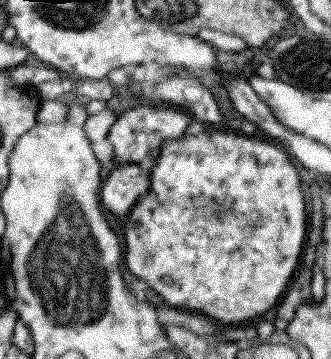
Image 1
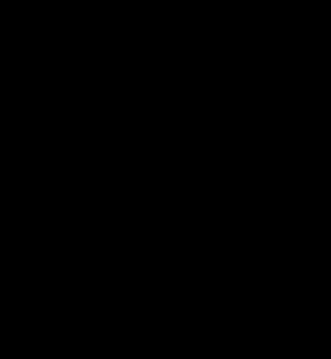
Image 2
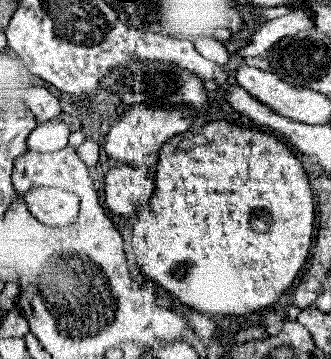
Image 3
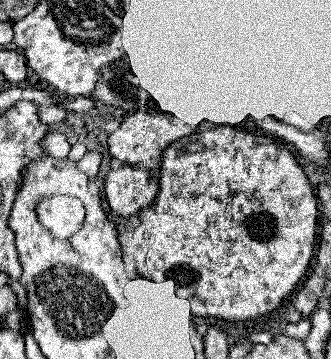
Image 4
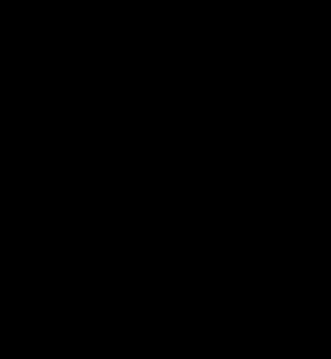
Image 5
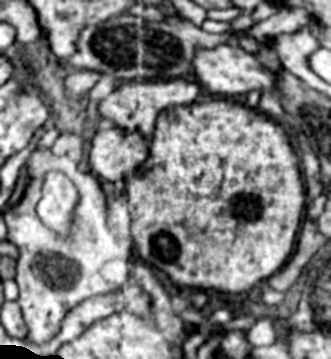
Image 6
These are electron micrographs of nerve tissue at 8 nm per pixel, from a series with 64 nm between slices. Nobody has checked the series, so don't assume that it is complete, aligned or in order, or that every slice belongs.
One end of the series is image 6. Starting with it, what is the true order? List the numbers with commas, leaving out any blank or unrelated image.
6, 4, 3, 1

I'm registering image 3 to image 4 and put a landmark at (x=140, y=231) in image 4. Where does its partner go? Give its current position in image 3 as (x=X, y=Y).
(x=141, y=227)

